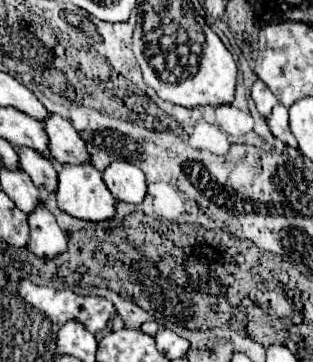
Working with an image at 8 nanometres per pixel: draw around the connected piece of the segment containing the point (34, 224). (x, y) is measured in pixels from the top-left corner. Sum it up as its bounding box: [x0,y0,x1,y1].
[28,202,68,258]

